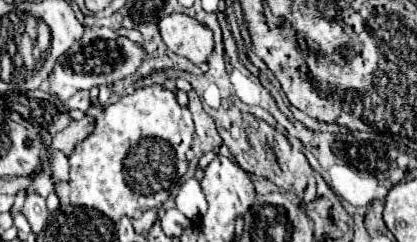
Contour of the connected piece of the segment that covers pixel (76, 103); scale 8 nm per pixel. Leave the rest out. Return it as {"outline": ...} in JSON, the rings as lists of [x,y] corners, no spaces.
{"outline":[[[79,90],[75,96],[71,96],[69,100],[67,100],[67,108],[69,110],[87,110],[91,106],[91,100],[89,100],[89,92],[85,92],[85,90]]]}

